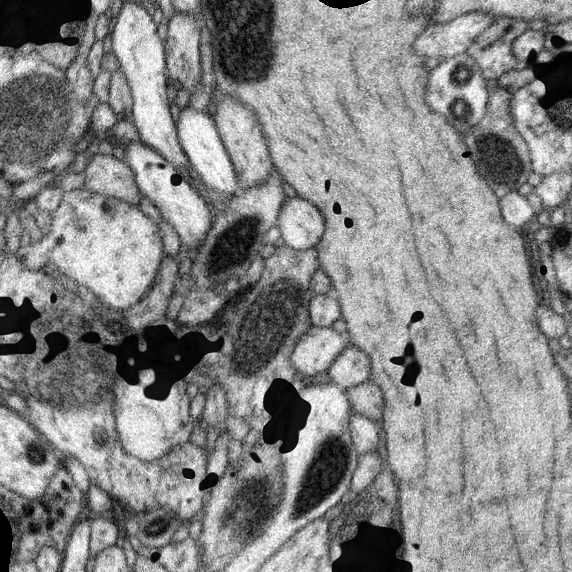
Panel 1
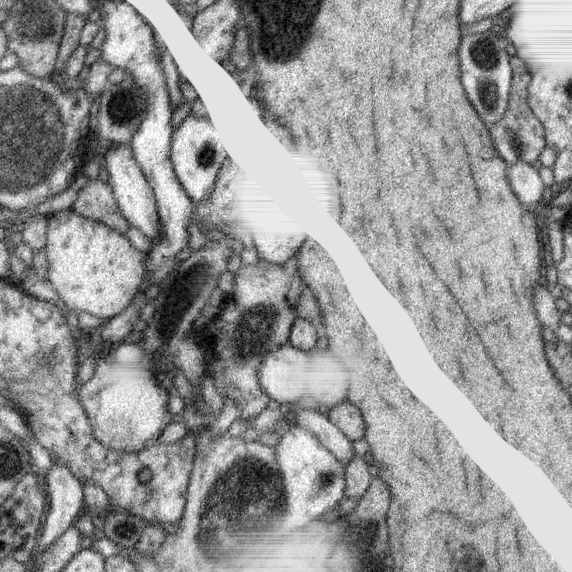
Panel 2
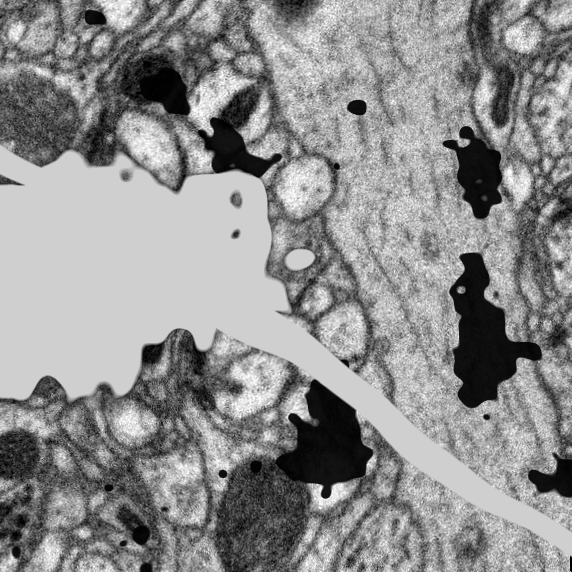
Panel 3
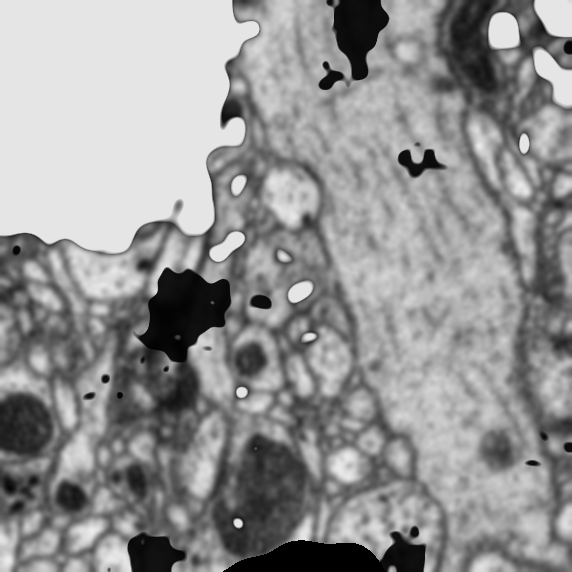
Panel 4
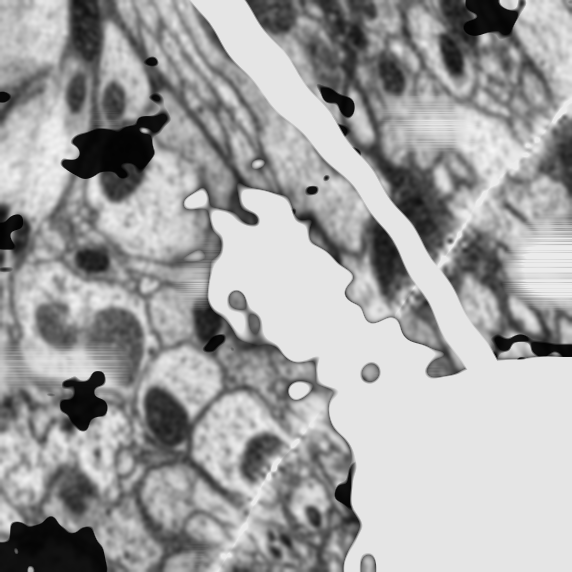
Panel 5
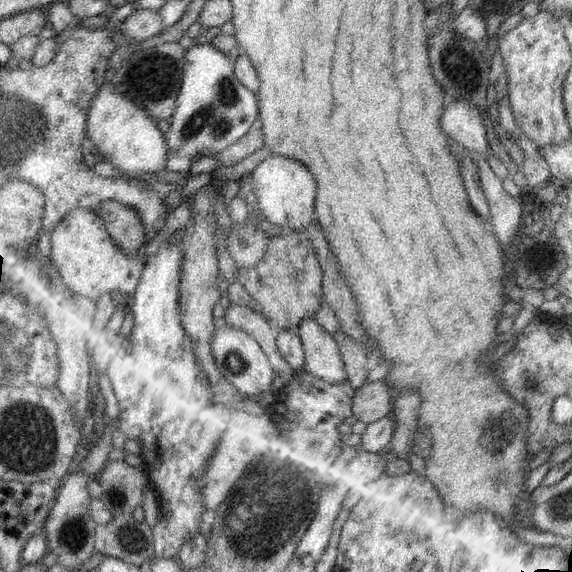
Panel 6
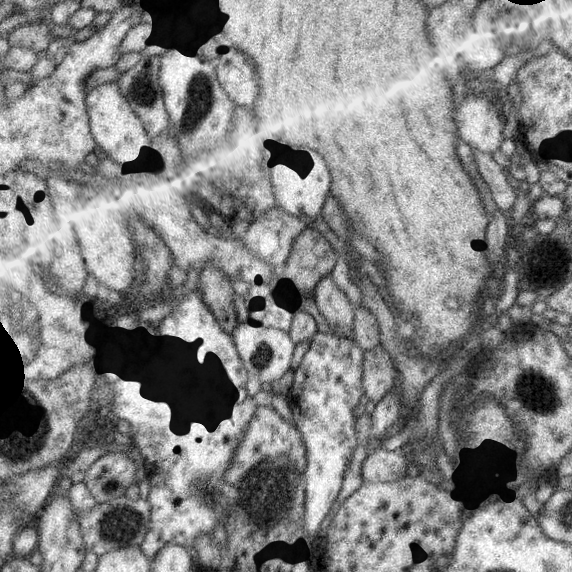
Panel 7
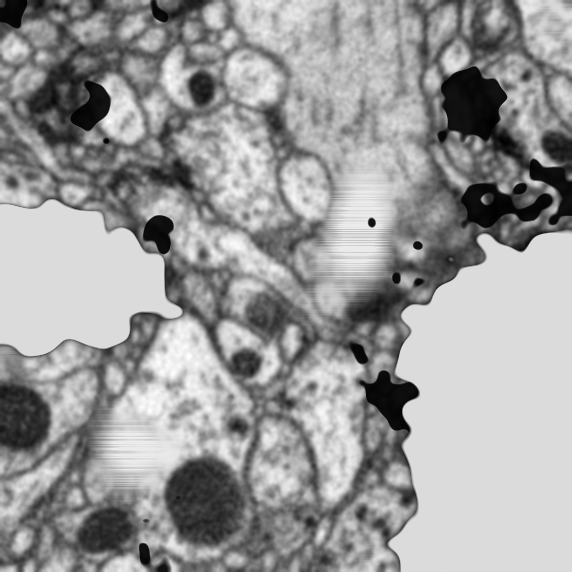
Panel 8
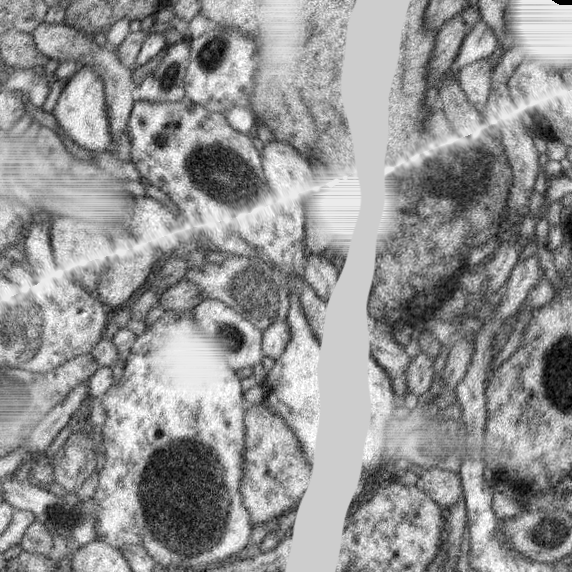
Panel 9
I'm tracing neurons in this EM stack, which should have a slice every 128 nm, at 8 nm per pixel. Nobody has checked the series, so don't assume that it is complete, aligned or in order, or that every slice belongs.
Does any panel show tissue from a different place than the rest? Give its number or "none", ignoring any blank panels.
5

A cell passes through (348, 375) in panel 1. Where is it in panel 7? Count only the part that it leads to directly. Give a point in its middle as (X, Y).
(331, 303)

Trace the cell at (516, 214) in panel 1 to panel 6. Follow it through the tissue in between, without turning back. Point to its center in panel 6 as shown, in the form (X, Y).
(463, 122)

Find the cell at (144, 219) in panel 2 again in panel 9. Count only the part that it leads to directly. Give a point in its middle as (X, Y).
(82, 109)

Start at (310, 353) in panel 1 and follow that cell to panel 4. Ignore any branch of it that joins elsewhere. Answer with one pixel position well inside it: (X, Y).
(256, 360)

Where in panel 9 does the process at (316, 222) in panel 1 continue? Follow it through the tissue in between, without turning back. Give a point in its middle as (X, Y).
(291, 178)

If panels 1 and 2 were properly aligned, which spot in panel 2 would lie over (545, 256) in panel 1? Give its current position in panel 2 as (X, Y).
(559, 244)

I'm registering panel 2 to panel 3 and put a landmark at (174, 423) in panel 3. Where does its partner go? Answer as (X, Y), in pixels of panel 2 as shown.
(179, 406)

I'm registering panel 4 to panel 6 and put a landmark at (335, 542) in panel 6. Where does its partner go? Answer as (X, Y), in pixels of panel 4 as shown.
(323, 537)

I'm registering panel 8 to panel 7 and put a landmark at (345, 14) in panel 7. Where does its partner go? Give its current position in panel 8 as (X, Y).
(363, 14)

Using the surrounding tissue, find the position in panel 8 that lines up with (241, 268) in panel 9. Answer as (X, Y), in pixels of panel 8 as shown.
(244, 278)

